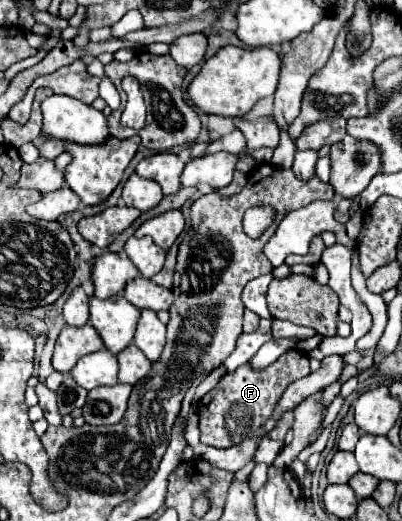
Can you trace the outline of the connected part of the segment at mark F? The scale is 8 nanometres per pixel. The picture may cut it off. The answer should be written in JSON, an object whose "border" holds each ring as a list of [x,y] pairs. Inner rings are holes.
{"border":[[[298,349],[287,351],[261,371],[255,371],[249,365],[241,365],[235,373],[227,373],[217,383],[217,387],[211,389],[199,403],[199,407],[203,407],[199,409],[201,441],[211,447],[231,447],[247,437],[253,437],[267,423],[267,419],[273,417],[287,385],[301,377],[307,377],[309,373],[309,357]]]}

